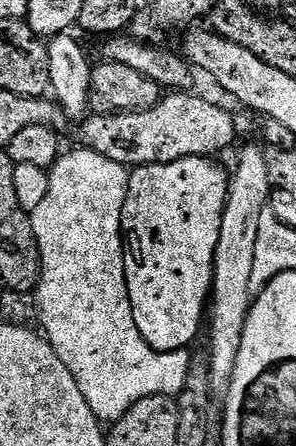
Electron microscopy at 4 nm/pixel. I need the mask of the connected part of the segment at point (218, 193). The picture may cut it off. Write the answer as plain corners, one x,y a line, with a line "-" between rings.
193,156
192,158
180,158
176,162
168,162
167,164
143,164
135,167
130,173
128,194
124,198
124,206
122,207
122,253
124,254
128,298
132,302
132,318
136,318
136,326
140,330
144,342
148,342
148,346
158,352
175,352
181,348
189,349
190,343
197,338
198,331
201,328
203,331
204,328
204,317
207,315
208,301
211,299
214,259
216,258
217,242
220,239
221,218
224,214
231,182
228,172
214,163
218,162
205,156

